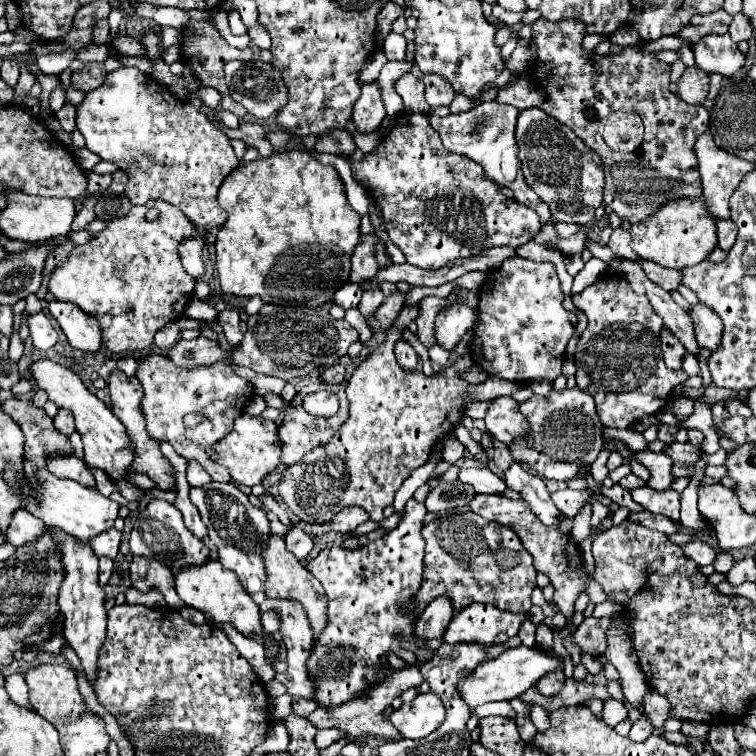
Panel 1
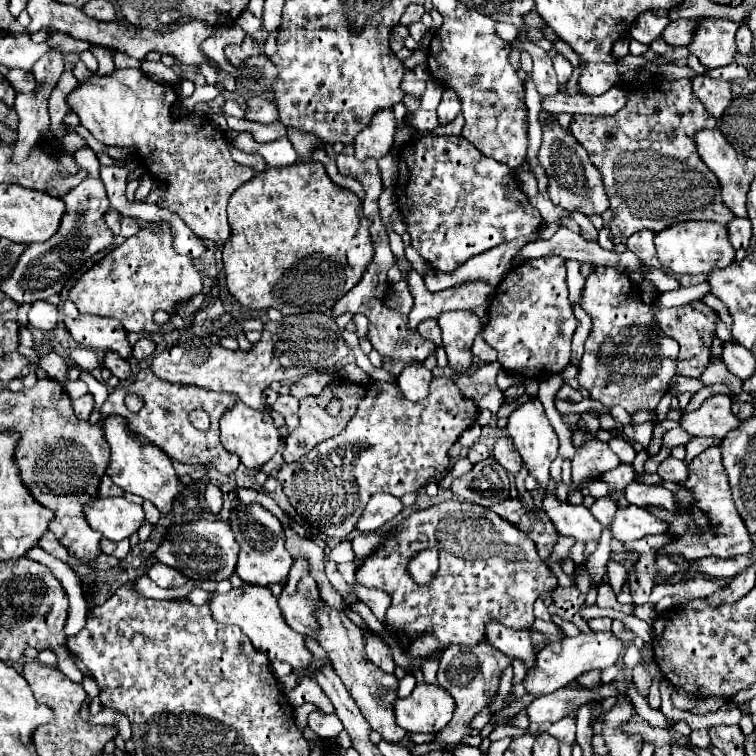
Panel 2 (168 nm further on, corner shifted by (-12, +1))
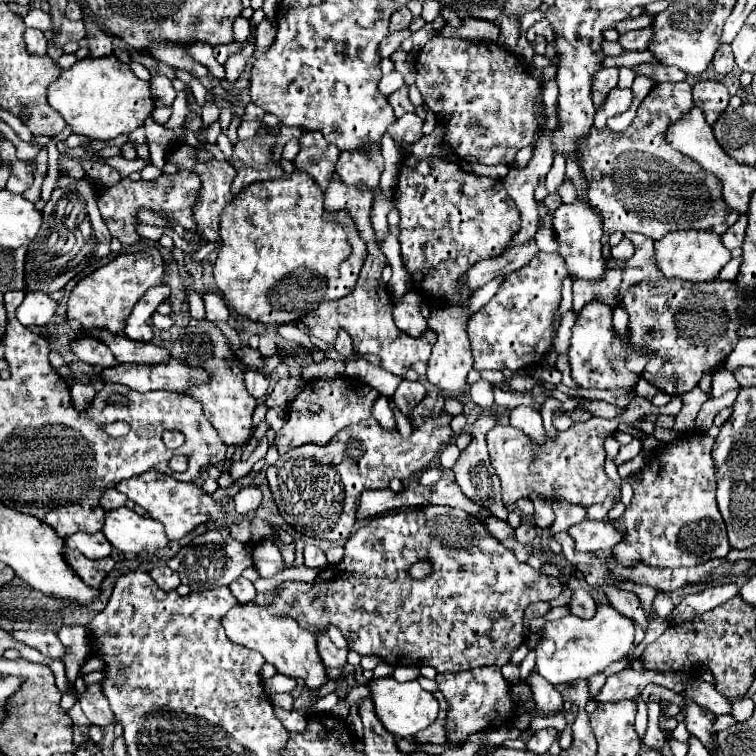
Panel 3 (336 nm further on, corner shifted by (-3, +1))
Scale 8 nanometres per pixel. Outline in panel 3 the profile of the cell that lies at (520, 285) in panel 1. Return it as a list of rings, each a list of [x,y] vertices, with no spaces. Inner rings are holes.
[[[545,251],[535,255],[535,259],[515,271],[515,275],[505,277],[497,295],[485,307],[481,307],[467,323],[475,371],[519,371],[541,363],[543,355],[549,351],[551,345],[553,315],[561,301],[561,283],[565,277],[569,277],[569,271],[563,257]]]

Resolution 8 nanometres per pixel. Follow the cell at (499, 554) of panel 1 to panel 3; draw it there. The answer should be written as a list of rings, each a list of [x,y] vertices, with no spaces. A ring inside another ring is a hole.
[[[425,507],[425,509],[409,509],[409,511],[399,511],[399,513],[389,513],[389,515],[381,515],[371,519],[367,525],[359,527],[355,535],[351,535],[351,539],[345,543],[345,557],[339,565],[329,565],[327,569],[323,569],[313,583],[299,583],[299,581],[283,581],[279,585],[279,593],[277,587],[273,587],[267,593],[257,593],[257,597],[253,599],[255,603],[259,603],[261,607],[269,607],[271,615],[277,617],[291,617],[299,623],[299,627],[311,631],[311,633],[323,633],[327,631],[329,625],[335,625],[347,639],[347,645],[351,651],[357,651],[359,655],[375,655],[379,659],[383,659],[385,663],[397,667],[397,665],[413,665],[413,667],[423,667],[423,665],[431,665],[435,667],[439,673],[459,673],[459,671],[469,671],[475,667],[483,667],[483,665],[497,665],[503,667],[513,651],[519,647],[521,639],[523,639],[523,613],[525,609],[535,603],[535,601],[551,601],[555,597],[559,597],[561,593],[561,581],[557,577],[545,575],[537,569],[531,569],[527,563],[519,563],[515,559],[515,555],[511,555],[511,551],[507,551],[495,537],[487,535],[487,527],[485,523],[469,517],[465,511],[459,509],[451,509],[451,507]],[[419,557],[429,557],[429,561],[433,563],[433,573],[427,579],[415,581],[407,575],[407,569],[419,559]],[[349,633],[357,633],[357,641],[351,641],[347,635]]]

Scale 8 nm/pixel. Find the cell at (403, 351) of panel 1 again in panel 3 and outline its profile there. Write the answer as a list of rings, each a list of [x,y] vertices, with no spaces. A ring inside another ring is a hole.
[[[403,379],[391,399],[393,399],[393,403],[397,405],[397,409],[399,409],[405,417],[409,417],[411,411],[415,409],[415,405],[419,405],[419,403],[425,399],[425,395],[427,395],[427,393],[425,393],[425,387],[423,387],[419,381],[411,383],[411,381],[405,381],[405,379]]]

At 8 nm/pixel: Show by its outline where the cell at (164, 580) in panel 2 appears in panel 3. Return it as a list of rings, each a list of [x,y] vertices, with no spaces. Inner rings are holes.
[[[161,565],[157,569],[151,571],[151,577],[157,581],[157,585],[163,589],[163,591],[175,591],[179,587],[179,573],[169,569],[167,565]]]

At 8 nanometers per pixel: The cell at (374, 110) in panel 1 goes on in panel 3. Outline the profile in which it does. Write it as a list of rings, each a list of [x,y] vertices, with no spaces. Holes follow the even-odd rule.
[[[379,147],[369,153],[341,153],[335,167],[341,183],[375,189],[379,185],[379,177],[383,173],[383,157]]]

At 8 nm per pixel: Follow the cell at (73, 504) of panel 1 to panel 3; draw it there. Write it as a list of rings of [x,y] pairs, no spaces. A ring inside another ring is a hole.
[[[121,507],[105,515],[103,533],[107,541],[121,553],[155,555],[169,545],[165,529],[159,521],[137,515],[135,511]]]

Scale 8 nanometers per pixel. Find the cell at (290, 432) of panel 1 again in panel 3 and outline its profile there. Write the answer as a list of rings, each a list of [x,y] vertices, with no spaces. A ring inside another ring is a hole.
[[[351,377],[317,379],[317,381],[307,383],[303,387],[303,391],[295,397],[295,401],[289,405],[291,411],[289,411],[287,423],[275,435],[275,445],[279,449],[279,455],[285,455],[293,447],[299,447],[305,443],[327,445],[347,425],[369,419],[371,407],[377,397],[379,397],[379,391],[375,387],[369,387],[365,383],[357,383],[357,379],[351,379]],[[313,405],[321,407],[321,411],[313,411],[311,409]]]

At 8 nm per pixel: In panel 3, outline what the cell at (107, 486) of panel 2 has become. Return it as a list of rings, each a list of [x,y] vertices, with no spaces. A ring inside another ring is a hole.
[[[107,489],[107,491],[103,493],[101,507],[103,507],[105,511],[113,511],[113,509],[123,507],[123,505],[125,505],[125,501],[127,501],[127,497],[125,497],[125,495],[121,495],[117,489]]]

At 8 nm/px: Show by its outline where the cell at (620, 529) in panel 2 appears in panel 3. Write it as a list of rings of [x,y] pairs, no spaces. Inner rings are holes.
[[[587,521],[573,525],[567,529],[567,533],[575,541],[575,551],[597,551],[605,549],[607,553],[615,543],[619,543],[619,531],[613,529],[613,523],[605,521]]]

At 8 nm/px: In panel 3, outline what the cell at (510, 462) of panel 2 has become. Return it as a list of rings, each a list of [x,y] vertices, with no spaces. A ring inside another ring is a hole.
[[[675,395],[665,406],[657,407],[646,398],[636,396],[627,406],[623,415],[614,419],[591,417],[583,423],[573,423],[567,431],[559,431],[557,437],[545,437],[539,445],[529,439],[523,431],[511,425],[495,425],[487,433],[487,447],[495,475],[501,481],[501,499],[505,505],[515,503],[521,497],[539,493],[545,499],[565,499],[569,503],[589,507],[593,503],[603,503],[607,497],[613,501],[621,499],[621,487],[613,483],[605,471],[605,449],[603,441],[615,431],[620,423],[632,424],[644,415],[673,415],[682,408],[681,397]]]

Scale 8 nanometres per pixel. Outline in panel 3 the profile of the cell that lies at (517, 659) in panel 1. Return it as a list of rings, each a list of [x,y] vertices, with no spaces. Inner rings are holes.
[[[599,603],[593,619],[579,619],[567,615],[559,621],[547,621],[541,627],[537,651],[537,673],[543,675],[549,683],[573,683],[577,679],[589,679],[597,673],[603,673],[607,665],[621,661],[633,647],[635,639],[635,621],[619,613],[613,605]]]

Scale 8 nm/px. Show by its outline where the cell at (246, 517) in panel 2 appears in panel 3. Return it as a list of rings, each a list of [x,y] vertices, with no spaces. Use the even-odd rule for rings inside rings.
[[[261,541],[259,545],[255,545],[253,565],[257,567],[261,577],[273,577],[275,573],[285,569],[283,555],[279,553],[279,549],[271,541]]]

